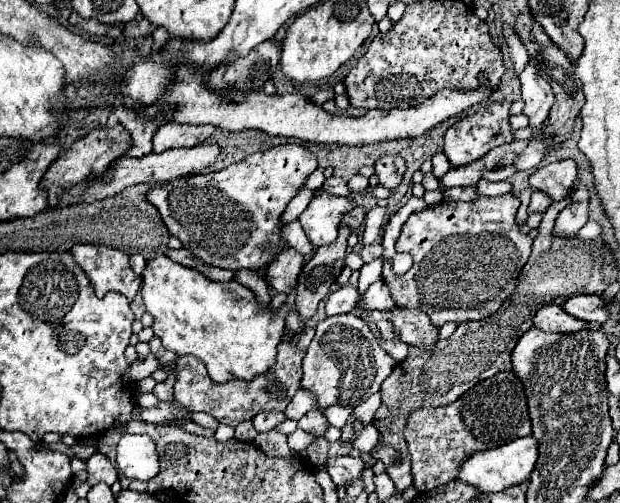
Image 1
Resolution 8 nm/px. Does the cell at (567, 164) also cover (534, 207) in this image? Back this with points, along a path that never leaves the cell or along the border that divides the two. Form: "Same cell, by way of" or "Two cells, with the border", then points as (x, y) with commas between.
Two cells, with the border (533, 191), (538, 190), (539, 192), (545, 193), (548, 197), (550, 197), (550, 199), (553, 202)

